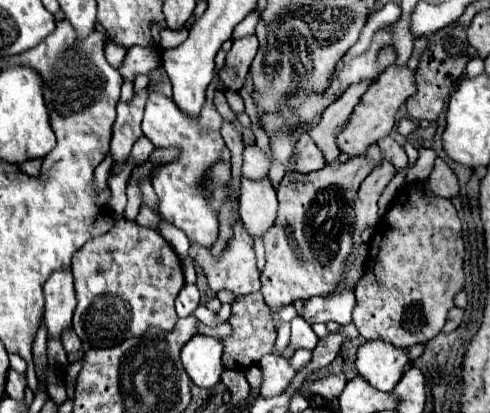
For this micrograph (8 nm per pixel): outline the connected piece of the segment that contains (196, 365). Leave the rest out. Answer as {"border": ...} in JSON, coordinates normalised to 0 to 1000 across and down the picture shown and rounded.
{"border":[[[400,809],[371,843],[371,886],[388,920],[408,939],[433,939],[449,920],[453,828],[445,818]]]}

